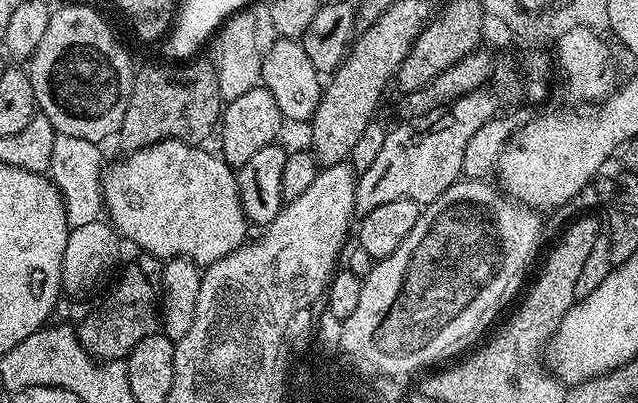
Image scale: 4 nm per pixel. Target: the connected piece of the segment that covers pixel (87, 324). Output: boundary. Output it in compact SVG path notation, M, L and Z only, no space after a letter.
M129 267L119 277L115 281L117 286L106 295L105 302L98 309L91 310L82 319L81 326L76 326L75 329L81 346L102 363L128 357L139 339L147 339L147 335L158 332L159 329L159 293L154 282L147 280L136 267Z

